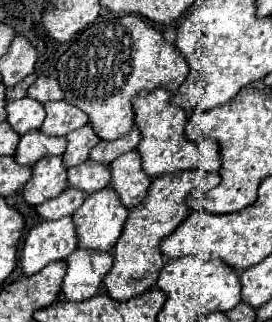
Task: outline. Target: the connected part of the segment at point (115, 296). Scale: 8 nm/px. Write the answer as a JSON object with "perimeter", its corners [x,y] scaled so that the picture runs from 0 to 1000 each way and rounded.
{"perimeter":[[[699,528],[699,534],[640,534],[640,540],[610,540],[588,547],[581,559],[559,559],[537,615],[522,621],[522,634],[507,634],[500,646],[485,646],[471,658],[449,733],[434,739],[412,795],[419,795],[419,820],[404,832],[404,845],[382,857],[382,901],[397,919],[412,919],[412,932],[456,938],[478,932],[537,901],[551,901],[574,870],[581,851],[603,826],[603,801],[581,776],[588,745],[603,733],[618,733],[625,720],[640,720],[654,708],[654,696],[676,683],[676,671],[691,665],[691,634],[684,615],[713,596],[765,596],[779,584],[794,584],[809,571],[809,547],[801,540],[765,540],[743,528]]]}

